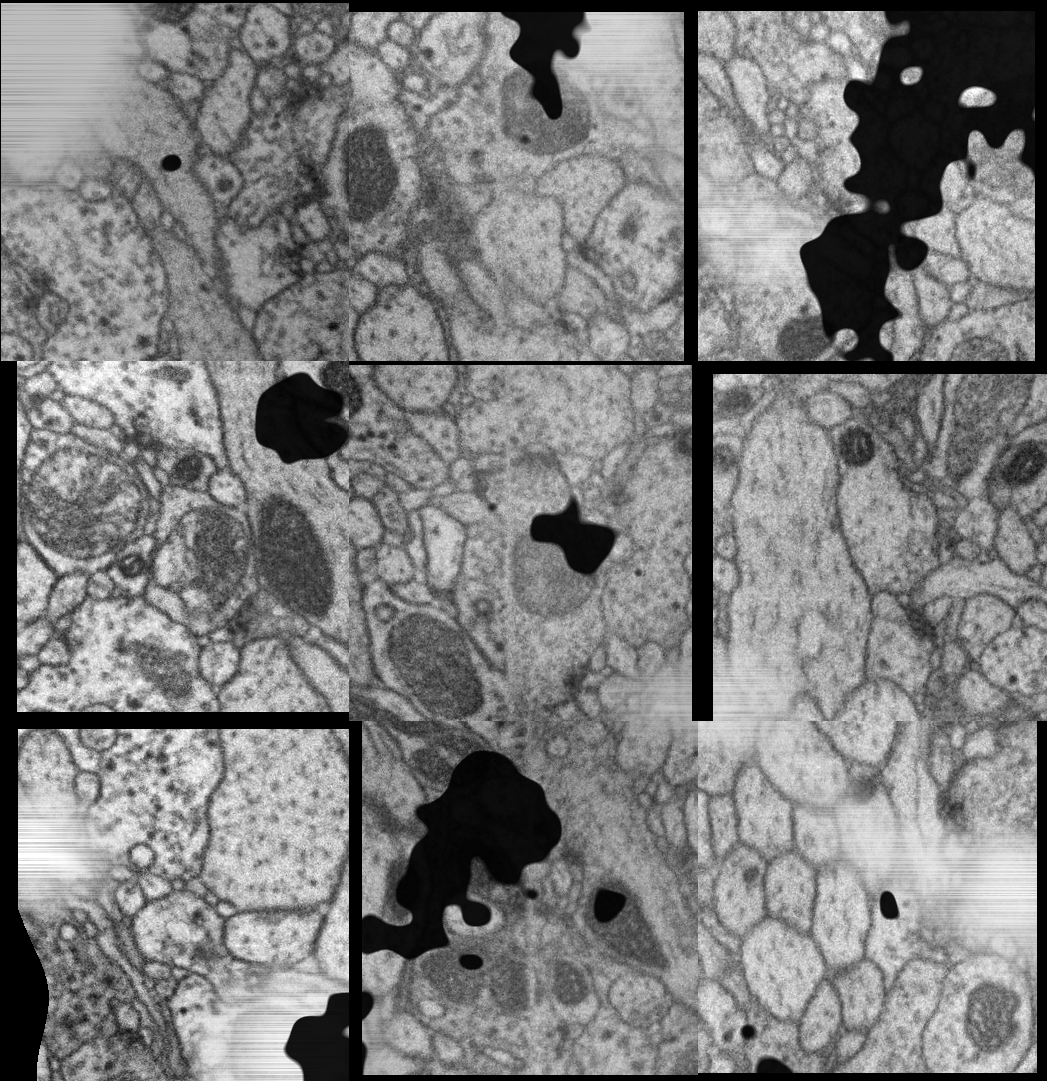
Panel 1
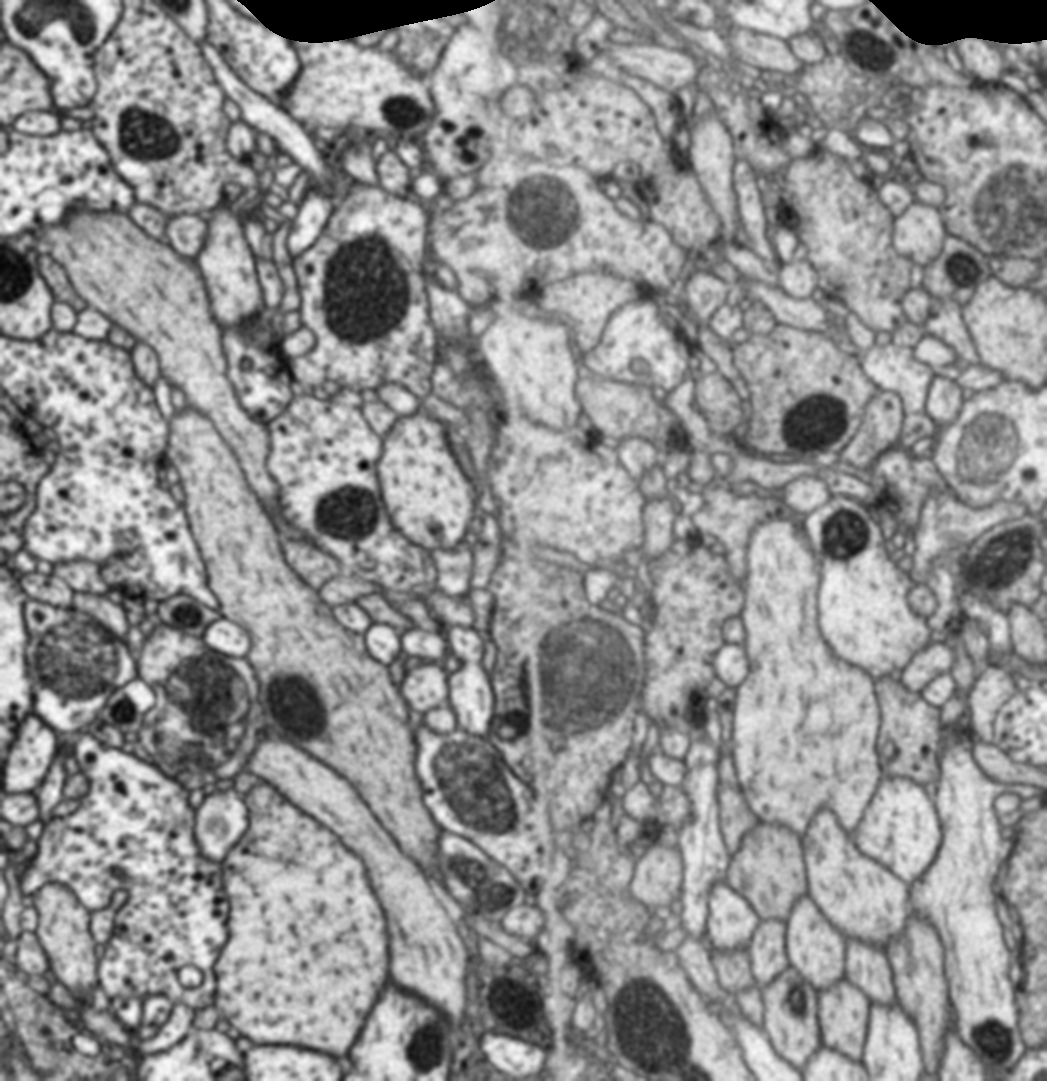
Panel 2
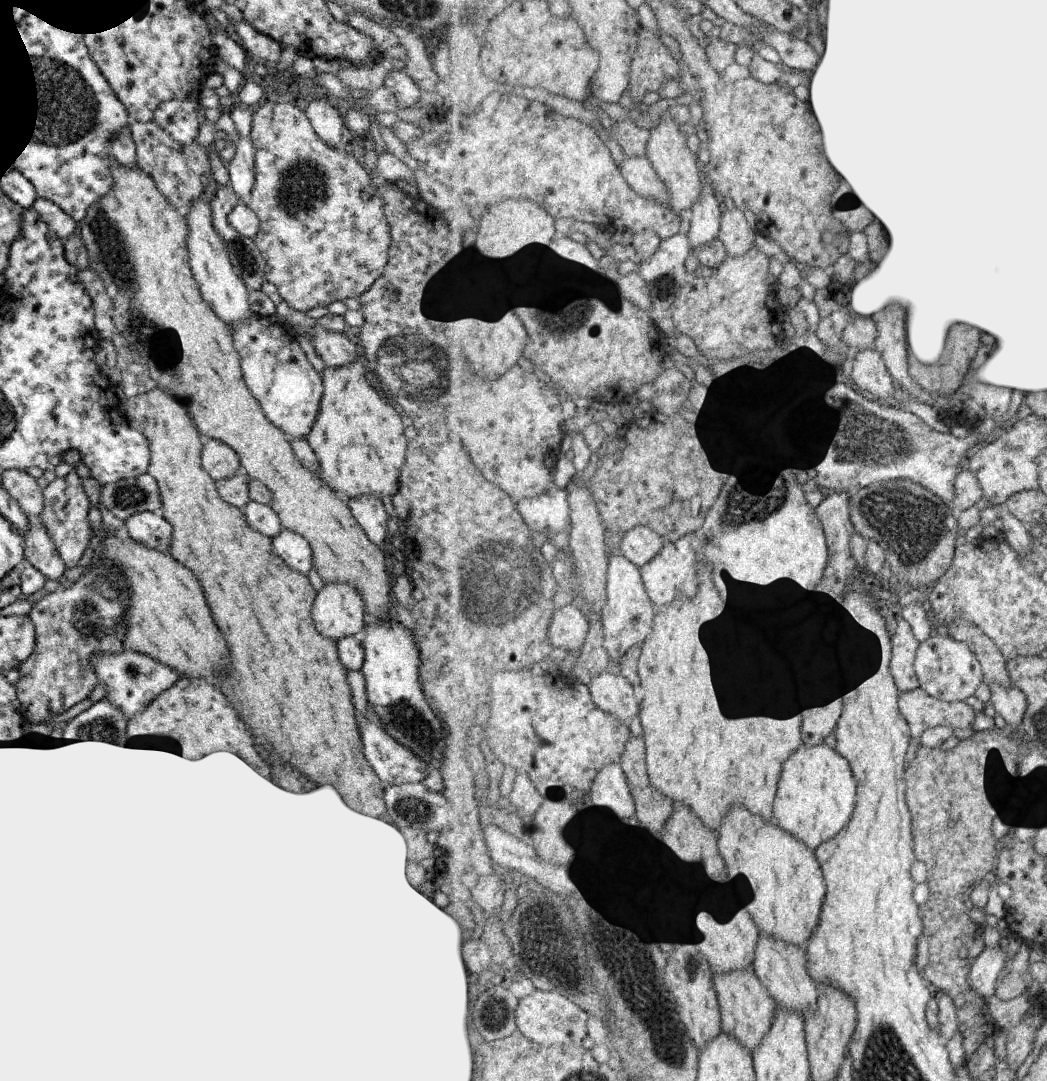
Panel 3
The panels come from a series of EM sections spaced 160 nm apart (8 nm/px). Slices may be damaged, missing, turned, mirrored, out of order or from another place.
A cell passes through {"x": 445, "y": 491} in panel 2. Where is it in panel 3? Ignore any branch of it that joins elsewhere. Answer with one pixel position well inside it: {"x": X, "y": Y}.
{"x": 359, "y": 441}

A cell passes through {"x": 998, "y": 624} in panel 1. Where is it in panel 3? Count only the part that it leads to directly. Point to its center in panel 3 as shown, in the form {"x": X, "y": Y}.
{"x": 905, "y": 645}

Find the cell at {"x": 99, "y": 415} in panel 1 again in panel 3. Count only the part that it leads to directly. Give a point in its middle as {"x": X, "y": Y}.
{"x": 20, "y": 486}

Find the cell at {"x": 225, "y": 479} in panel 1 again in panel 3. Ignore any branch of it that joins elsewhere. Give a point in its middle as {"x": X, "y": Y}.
{"x": 148, "y": 529}

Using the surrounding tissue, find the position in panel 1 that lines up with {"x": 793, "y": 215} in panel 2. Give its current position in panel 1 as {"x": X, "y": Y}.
{"x": 791, "y": 130}

